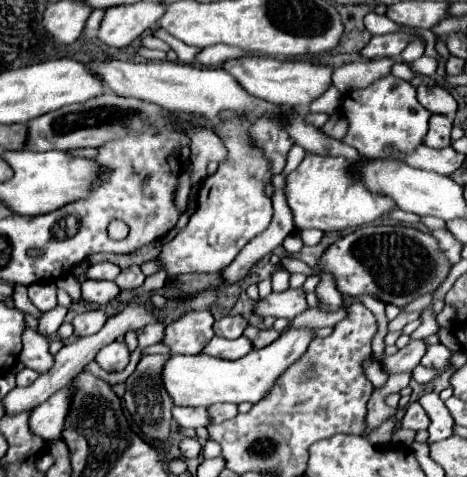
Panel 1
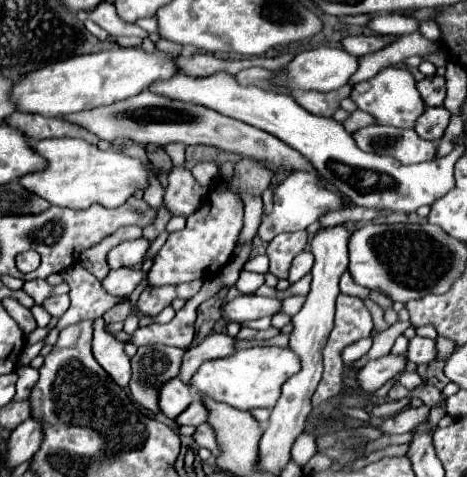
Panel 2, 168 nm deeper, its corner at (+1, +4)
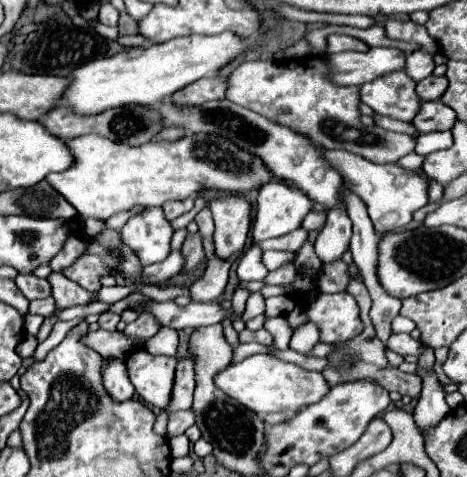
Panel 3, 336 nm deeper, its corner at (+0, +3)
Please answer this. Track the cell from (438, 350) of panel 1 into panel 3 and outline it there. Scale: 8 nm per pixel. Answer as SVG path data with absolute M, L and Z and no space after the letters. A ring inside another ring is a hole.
M392 333L386 341L386 349L406 357L406 355L420 355L420 341L412 339L408 333Z

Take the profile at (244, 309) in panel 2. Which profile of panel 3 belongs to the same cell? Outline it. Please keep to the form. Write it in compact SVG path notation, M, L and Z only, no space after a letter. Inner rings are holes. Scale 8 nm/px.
M142 301L140 305L130 305L128 309L134 309L138 313L146 311L156 317L160 325L172 327L172 329L184 329L184 327L200 327L200 325L214 325L220 323L222 319L230 319L232 311L220 309L216 301L210 303L190 303L186 307L178 307L174 301L166 303L156 303L156 301Z

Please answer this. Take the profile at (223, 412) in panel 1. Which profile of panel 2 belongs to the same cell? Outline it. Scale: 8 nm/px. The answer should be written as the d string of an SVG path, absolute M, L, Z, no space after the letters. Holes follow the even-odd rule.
M195 398L193 404L183 414L177 416L177 424L193 424L193 426L199 426L199 424L207 422L207 418L209 418L207 406L199 398Z

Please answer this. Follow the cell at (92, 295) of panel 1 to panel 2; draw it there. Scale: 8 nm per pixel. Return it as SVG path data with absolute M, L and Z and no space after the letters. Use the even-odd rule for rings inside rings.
M119 268L119 270L111 270L103 280L101 286L113 294L113 296L129 296L135 286L143 280L145 272L139 268Z

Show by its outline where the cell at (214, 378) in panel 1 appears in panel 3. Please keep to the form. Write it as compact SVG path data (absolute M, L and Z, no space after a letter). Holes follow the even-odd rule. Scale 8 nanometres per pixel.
M252 355L240 363L228 365L216 375L216 385L258 415L300 411L302 407L318 402L330 389L321 373L313 371L312 375L312 371L306 371L294 363L286 363L270 355Z

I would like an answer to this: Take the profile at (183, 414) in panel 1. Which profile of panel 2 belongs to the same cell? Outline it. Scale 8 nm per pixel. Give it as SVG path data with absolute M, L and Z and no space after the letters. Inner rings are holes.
M179 378L175 380L169 380L165 386L163 386L163 392L161 392L161 398L159 398L159 408L161 412L167 416L167 418L177 418L183 410L189 408L189 404L193 402L193 392L191 388L183 386L183 382Z

